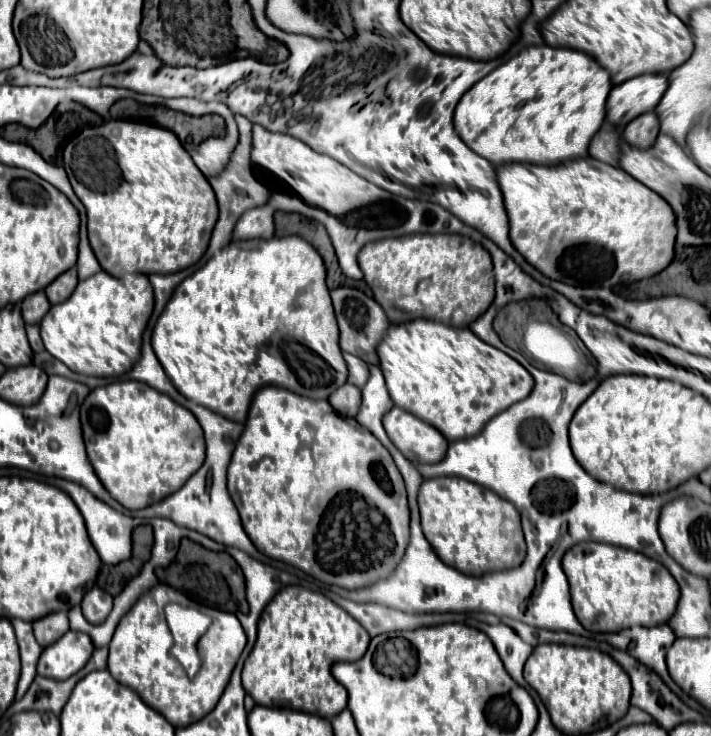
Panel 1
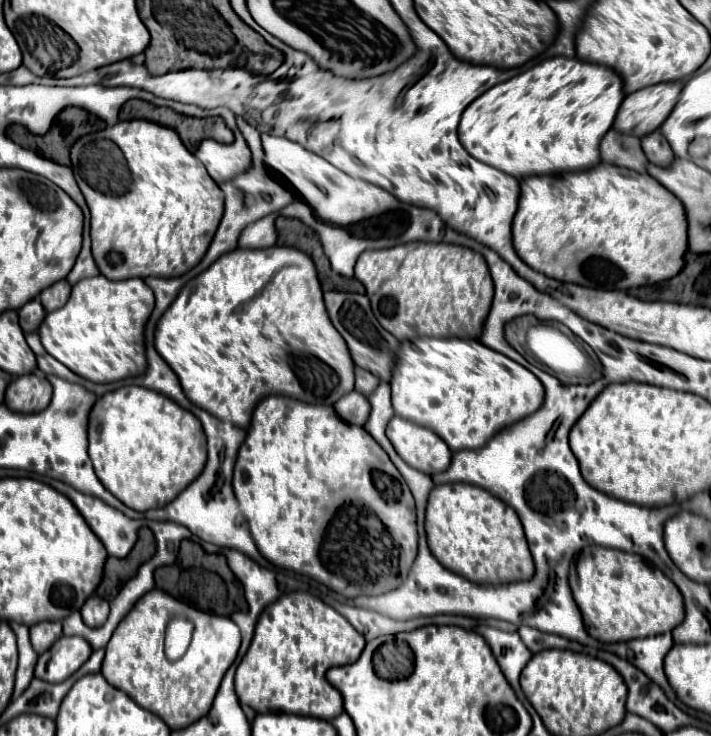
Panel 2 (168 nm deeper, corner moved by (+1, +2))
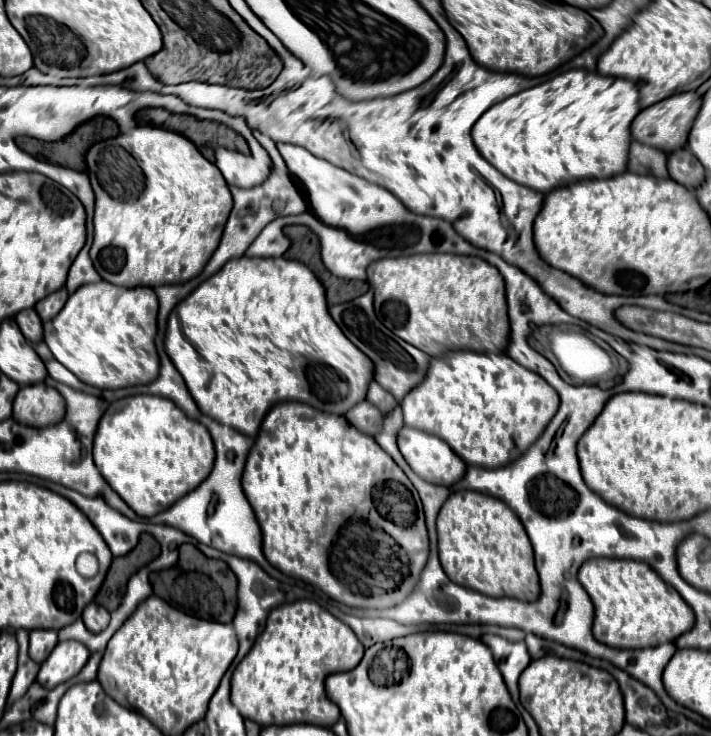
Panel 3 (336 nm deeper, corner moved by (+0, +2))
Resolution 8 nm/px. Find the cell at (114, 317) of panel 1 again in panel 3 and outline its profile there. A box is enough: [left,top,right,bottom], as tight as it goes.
[43,280,159,388]

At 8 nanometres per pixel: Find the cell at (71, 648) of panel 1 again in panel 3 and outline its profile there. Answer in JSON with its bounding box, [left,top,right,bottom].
[37,640,89,688]

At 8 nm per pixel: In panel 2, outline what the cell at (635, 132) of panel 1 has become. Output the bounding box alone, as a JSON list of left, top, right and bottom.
[642,130,676,166]

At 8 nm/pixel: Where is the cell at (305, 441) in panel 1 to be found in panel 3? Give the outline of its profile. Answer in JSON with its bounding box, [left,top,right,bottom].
[241,402,429,608]

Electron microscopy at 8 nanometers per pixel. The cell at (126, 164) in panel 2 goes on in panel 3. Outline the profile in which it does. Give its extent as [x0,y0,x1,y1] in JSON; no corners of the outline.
[85,126,231,288]

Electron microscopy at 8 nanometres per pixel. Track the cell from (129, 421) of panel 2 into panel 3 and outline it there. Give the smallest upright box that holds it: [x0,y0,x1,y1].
[93,394,215,518]

